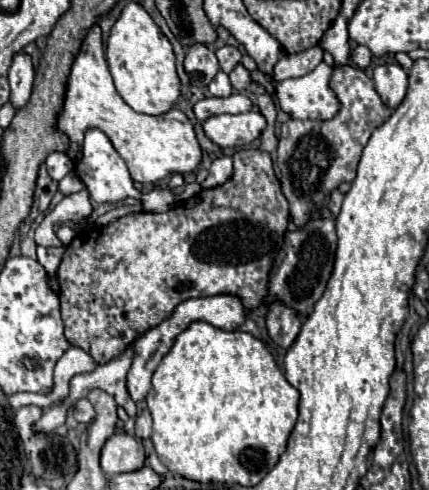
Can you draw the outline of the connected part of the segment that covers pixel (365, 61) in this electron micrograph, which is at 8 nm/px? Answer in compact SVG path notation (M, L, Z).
M356 46L356 48L352 50L352 62L354 62L358 68L366 68L366 66L370 64L370 58L372 58L372 54L370 54L370 50L368 50L366 46Z

